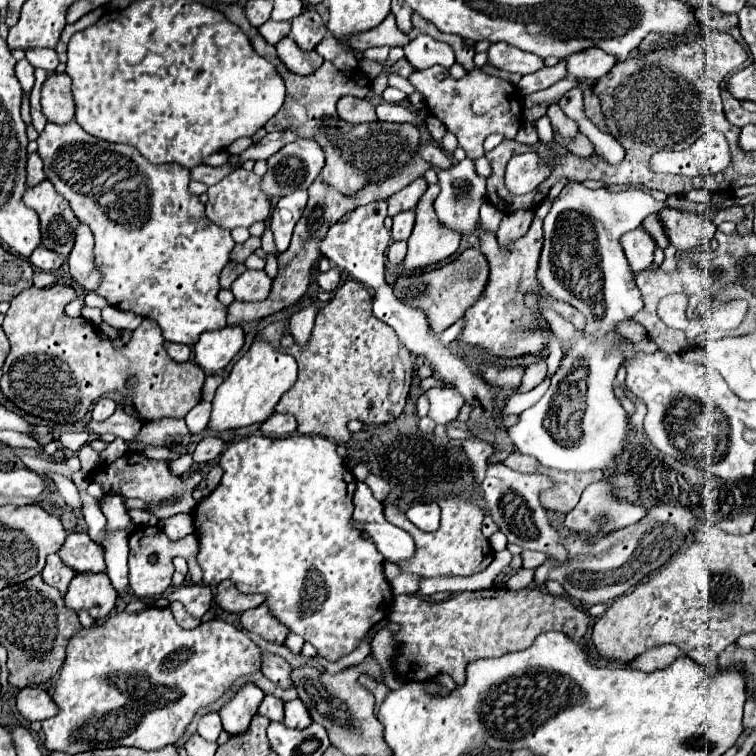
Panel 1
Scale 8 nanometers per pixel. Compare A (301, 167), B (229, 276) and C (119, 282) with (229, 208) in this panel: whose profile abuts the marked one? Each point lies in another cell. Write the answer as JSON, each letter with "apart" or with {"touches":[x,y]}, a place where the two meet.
{"A":{"touches":[265,193]},"B":"apart","C":{"touches":[213,221]}}

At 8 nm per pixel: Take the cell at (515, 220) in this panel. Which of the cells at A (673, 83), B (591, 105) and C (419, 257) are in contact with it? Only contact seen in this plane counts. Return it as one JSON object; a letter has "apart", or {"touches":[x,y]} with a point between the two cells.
{"A":{"touches":[518,210]},"B":"apart","C":"apart"}

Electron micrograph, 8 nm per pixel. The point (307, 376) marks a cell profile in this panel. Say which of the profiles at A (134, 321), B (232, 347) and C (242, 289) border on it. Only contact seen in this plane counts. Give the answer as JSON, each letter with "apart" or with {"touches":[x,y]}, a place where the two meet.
{"A":"apart","B":"apart","C":"apart"}

